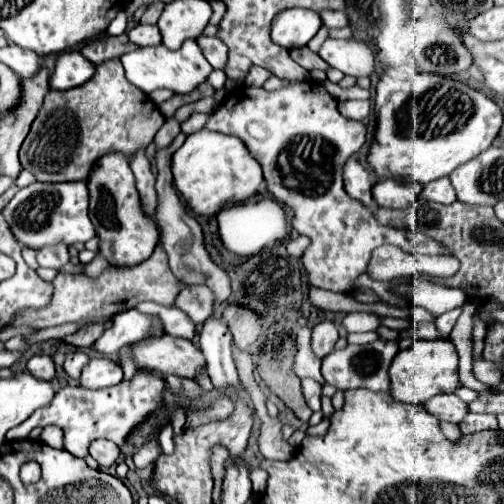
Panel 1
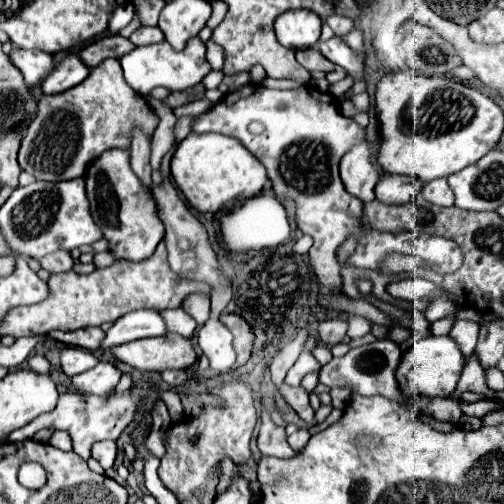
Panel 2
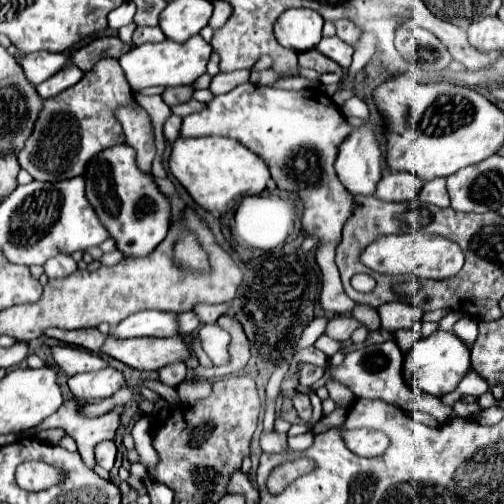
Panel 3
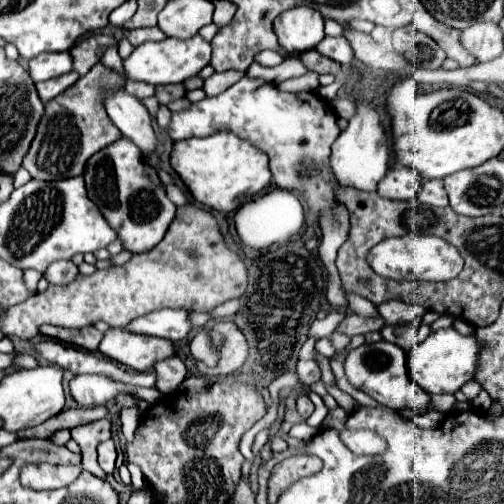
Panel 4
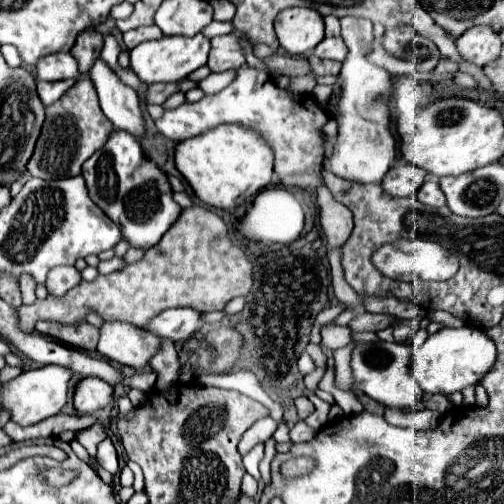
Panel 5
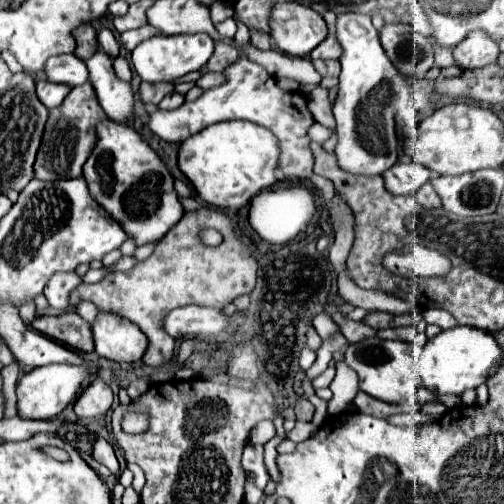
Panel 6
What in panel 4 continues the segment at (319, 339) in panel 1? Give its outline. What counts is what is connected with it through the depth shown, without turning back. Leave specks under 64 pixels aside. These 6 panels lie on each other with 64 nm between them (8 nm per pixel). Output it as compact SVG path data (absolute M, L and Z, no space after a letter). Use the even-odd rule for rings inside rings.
M348 312L348 316L338 326L338 330L344 332L346 336L356 336L356 334L366 334L366 332L378 332L384 326L386 326L386 322L382 316L364 318L364 316L358 316L354 312Z

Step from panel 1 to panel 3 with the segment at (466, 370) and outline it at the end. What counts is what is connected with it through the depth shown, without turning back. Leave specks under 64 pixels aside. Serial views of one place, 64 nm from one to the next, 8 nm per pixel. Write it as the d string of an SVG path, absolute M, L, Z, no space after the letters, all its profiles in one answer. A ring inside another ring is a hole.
M460 318L456 324L454 324L454 334L458 338L462 338L466 344L474 344L476 336L478 336L478 324L472 320L472 318Z

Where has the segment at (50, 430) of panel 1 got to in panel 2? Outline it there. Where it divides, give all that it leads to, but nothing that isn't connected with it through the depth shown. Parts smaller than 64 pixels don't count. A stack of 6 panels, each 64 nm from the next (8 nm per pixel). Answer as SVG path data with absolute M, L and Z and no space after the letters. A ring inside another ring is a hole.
M56 430L54 436L52 436L52 440L50 440L50 444L56 446L56 448L60 448L60 450L72 450L72 438L68 436L68 432Z

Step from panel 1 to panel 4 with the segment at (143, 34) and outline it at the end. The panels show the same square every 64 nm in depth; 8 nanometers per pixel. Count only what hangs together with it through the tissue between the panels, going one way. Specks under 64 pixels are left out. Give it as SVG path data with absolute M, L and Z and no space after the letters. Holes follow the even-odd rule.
M154 26L154 28L136 28L136 30L130 30L128 32L128 40L132 46L140 46L142 42L148 42L148 40L164 40L166 34Z

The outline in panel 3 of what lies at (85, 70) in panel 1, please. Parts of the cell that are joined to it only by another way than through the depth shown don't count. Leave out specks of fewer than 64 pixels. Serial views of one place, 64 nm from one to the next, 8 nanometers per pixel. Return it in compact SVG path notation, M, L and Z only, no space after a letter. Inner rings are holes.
M70 64L68 68L64 68L64 72L58 72L56 76L40 82L40 84L36 86L36 92L38 92L44 100L46 100L46 98L52 98L52 96L60 94L62 90L74 86L82 76L84 76L84 72L80 72L74 64Z

